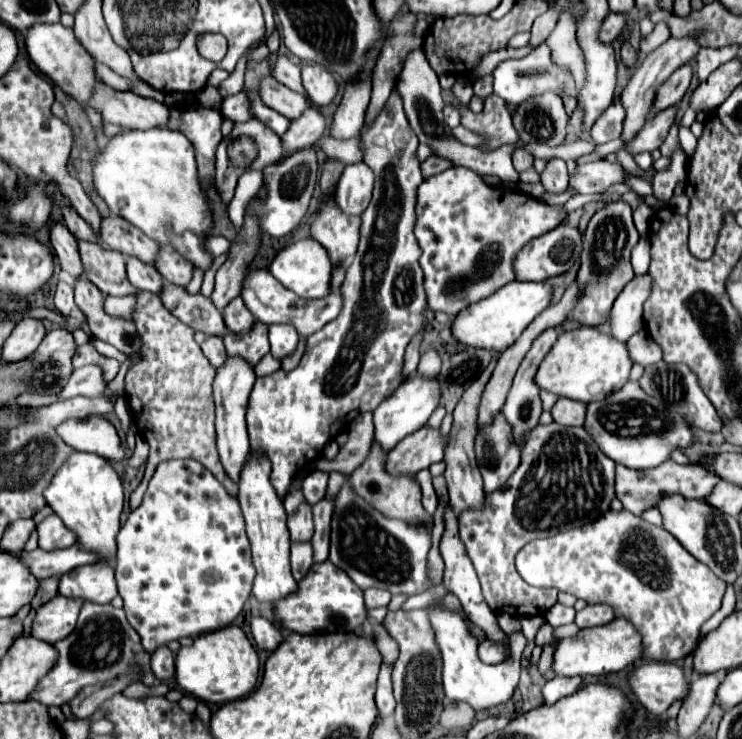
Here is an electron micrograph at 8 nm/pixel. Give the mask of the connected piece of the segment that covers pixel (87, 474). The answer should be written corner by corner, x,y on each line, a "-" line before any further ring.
74,451
58,469
52,483
44,489
44,497
46,503
54,509
54,513
66,523
66,527
76,531
80,545
84,545
88,551
96,551
100,555
100,561
114,567
116,533
120,529
124,493
122,481
112,469
112,465
98,455

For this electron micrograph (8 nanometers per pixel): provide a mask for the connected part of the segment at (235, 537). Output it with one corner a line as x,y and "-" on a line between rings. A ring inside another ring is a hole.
196,461
160,463
142,505
128,515
118,533
116,555
118,595
124,599
126,617
138,631
144,649
154,651
174,639
198,637
228,627
250,597
252,575
248,537
244,535
244,517
238,499
230,497
216,477

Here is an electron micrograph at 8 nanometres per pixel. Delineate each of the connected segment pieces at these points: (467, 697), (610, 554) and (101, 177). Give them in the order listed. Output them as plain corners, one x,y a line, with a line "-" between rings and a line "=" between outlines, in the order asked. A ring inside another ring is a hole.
432,601
432,605
426,605
426,609
428,609
430,625
434,629
436,645
438,645
440,655
442,655
442,681
444,681
446,697
452,701
464,701
476,711
506,703
518,685
520,655
522,655
522,649
526,645
524,635
513,633
509,637
512,663
486,665
478,657
478,639
472,635
470,625
466,623
466,619
460,611
448,609
442,601
=
608,511
596,523
558,533
554,537
526,543
516,555
516,571
534,587
556,587
588,603
606,603
614,607
616,617
628,617
644,639
644,657
656,661
678,661
686,657
698,641
700,627
720,609
726,583
704,563
688,555
680,541
668,531
642,521
630,511
=
152,127
146,131
126,129
120,135
108,139
96,147
96,157
92,161
94,189
106,201
110,213
130,221
142,229
148,237
164,245
164,227
172,225
174,231
196,231
196,235
206,235
212,229
210,207
198,183
198,169
194,159
192,143
180,133
166,127

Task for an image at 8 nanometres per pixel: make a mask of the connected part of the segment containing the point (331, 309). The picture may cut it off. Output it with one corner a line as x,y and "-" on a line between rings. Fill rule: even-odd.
252,267
246,269
240,297
244,299
244,305
256,317
256,321
262,321
266,325
290,323
298,329
302,337
310,337
312,333
322,329
326,323
334,321
342,309
340,291
334,291
322,299
298,299
298,295
292,295
292,291
282,287
266,269
252,269

